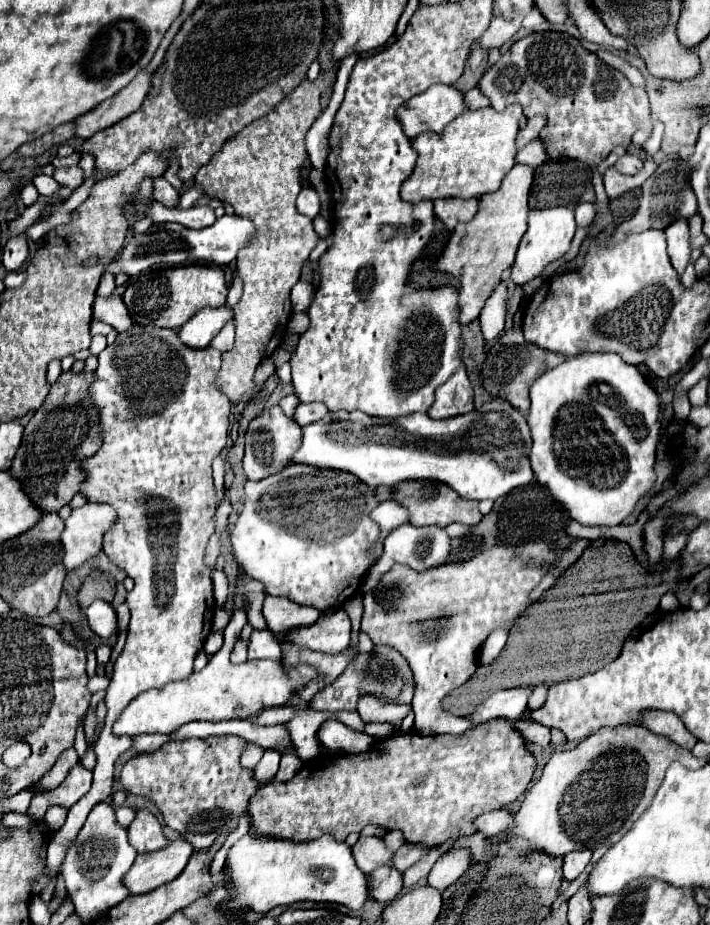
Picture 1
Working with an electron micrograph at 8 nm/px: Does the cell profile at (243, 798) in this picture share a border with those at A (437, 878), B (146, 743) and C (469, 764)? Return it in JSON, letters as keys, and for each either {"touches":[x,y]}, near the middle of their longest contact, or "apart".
{"A":"apart","B":{"touches":[156,748]},"C":{"touches":[250,799]}}

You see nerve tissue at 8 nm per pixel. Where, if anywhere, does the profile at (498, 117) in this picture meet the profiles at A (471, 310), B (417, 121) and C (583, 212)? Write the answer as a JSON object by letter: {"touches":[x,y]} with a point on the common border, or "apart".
{"A":{"touches":[499,185]},"B":{"touches":[443,129]},"C":"apart"}

